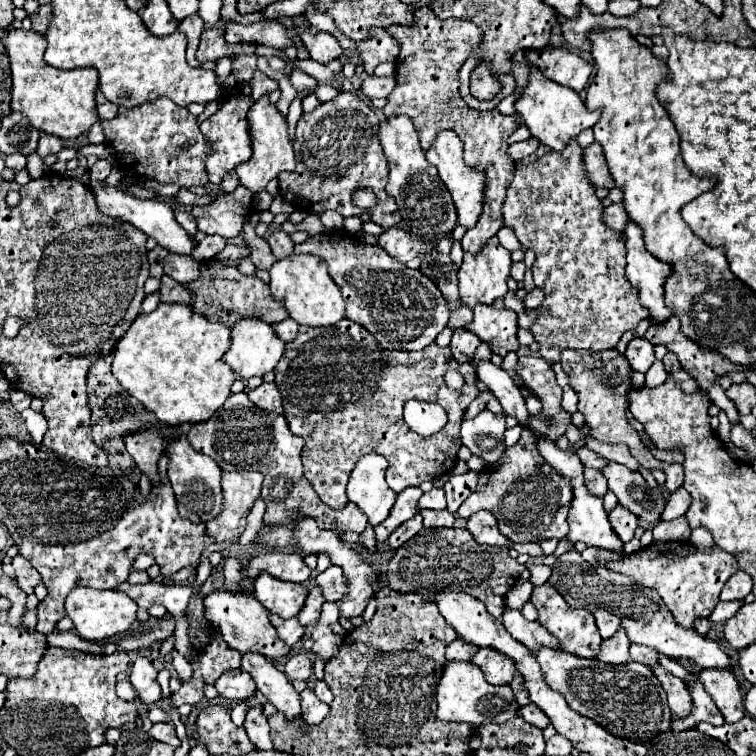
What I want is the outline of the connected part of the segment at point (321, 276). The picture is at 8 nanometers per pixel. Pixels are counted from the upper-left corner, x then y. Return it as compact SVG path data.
M292 254L272 264L270 292L274 300L284 300L284 306L298 324L306 326L332 326L344 318L344 300L340 288L330 278L326 262L314 254Z

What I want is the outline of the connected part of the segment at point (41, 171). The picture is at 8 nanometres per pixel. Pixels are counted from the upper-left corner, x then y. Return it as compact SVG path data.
M32 152L27 156L27 170L32 179L38 179L44 176L46 172L50 171L50 168L46 167L43 160L38 156L36 152Z

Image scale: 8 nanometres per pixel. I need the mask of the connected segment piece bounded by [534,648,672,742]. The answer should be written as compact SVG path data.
M540 648L534 656L542 668L546 684L560 692L574 712L592 718L608 732L636 742L646 742L658 732L670 730L672 720L666 690L648 666L638 662L606 664L568 652L554 652L552 648Z

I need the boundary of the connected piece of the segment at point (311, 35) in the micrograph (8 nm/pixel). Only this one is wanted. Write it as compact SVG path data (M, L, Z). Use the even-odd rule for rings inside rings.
M309 28L300 32L304 45L309 51L310 57L318 62L330 62L334 58L340 58L340 54L344 52L342 46L338 46L338 42L334 40L334 36L330 34L317 31L315 28ZM308 36L308 40L306 40ZM318 36L318 42L316 42ZM306 42L307 45L306 45Z

